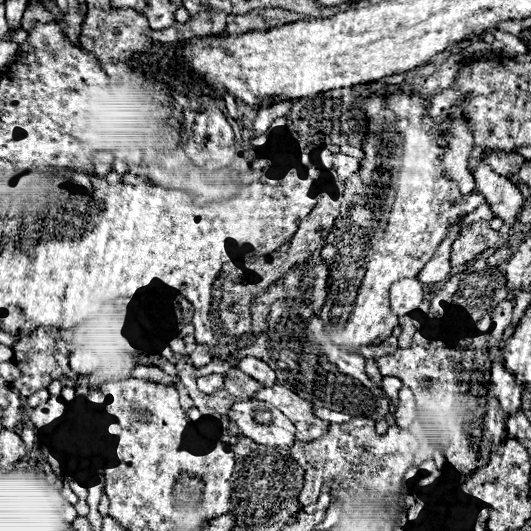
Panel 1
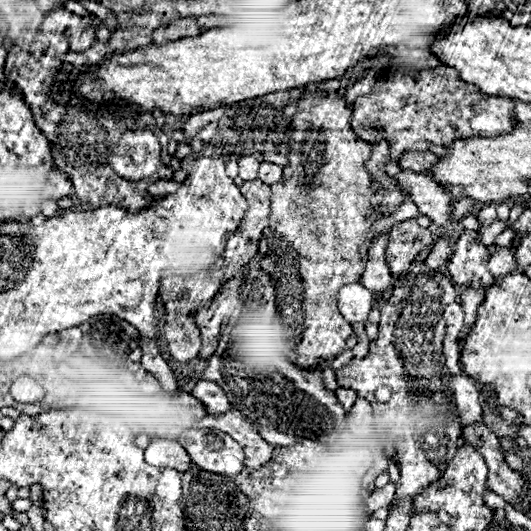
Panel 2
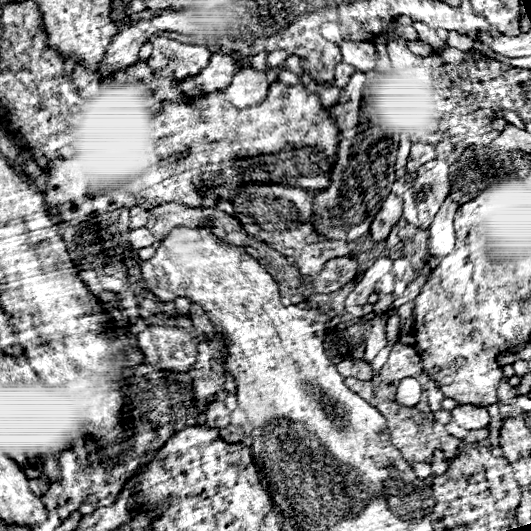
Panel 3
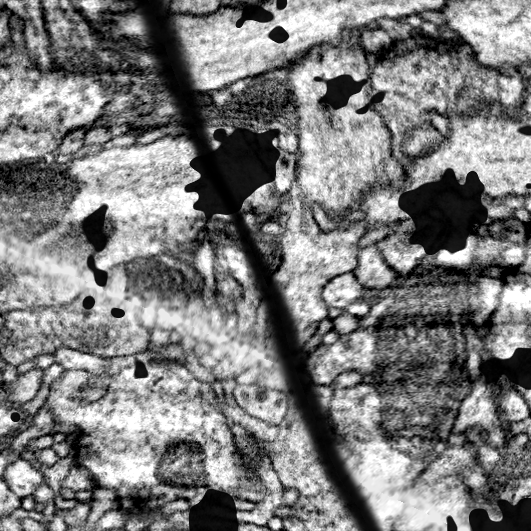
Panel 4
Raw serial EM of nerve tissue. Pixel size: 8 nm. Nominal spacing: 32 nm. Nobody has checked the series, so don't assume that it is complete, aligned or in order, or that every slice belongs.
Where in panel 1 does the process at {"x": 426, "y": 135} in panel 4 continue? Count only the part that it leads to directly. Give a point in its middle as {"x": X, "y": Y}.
{"x": 504, "y": 163}

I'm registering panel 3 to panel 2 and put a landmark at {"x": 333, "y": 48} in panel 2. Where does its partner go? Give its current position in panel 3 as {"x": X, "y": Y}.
{"x": 8, "y": 194}

